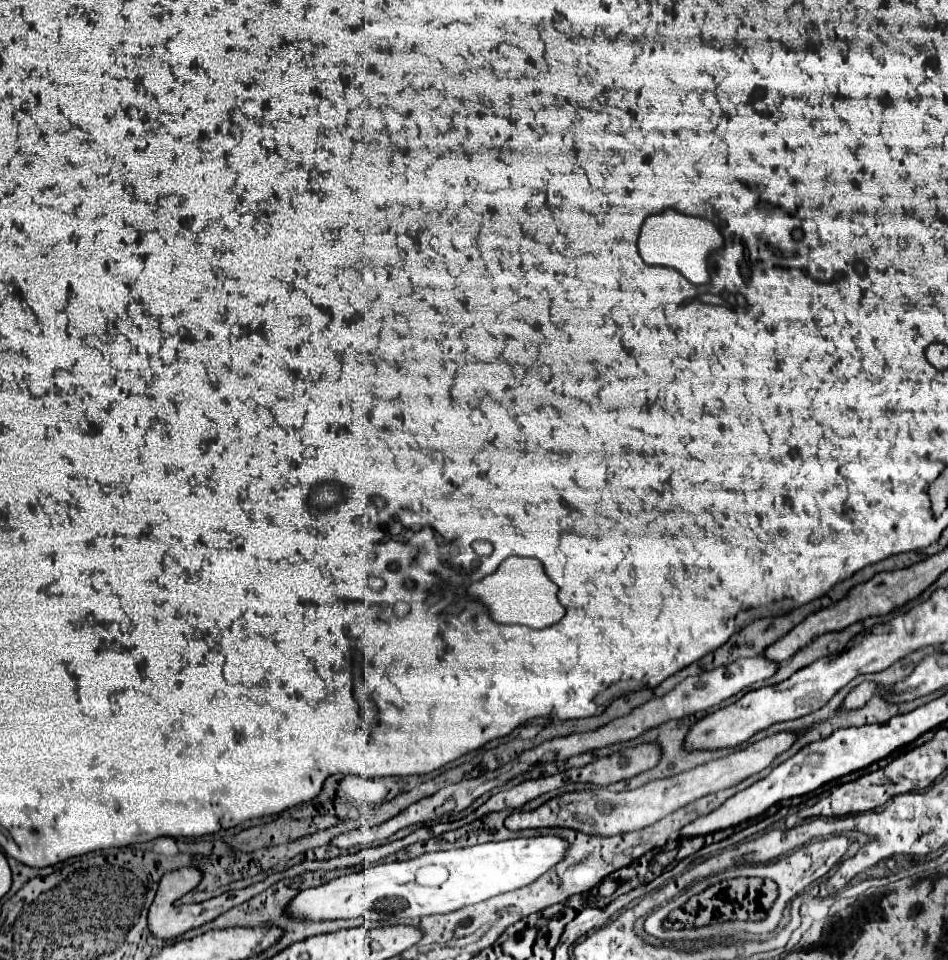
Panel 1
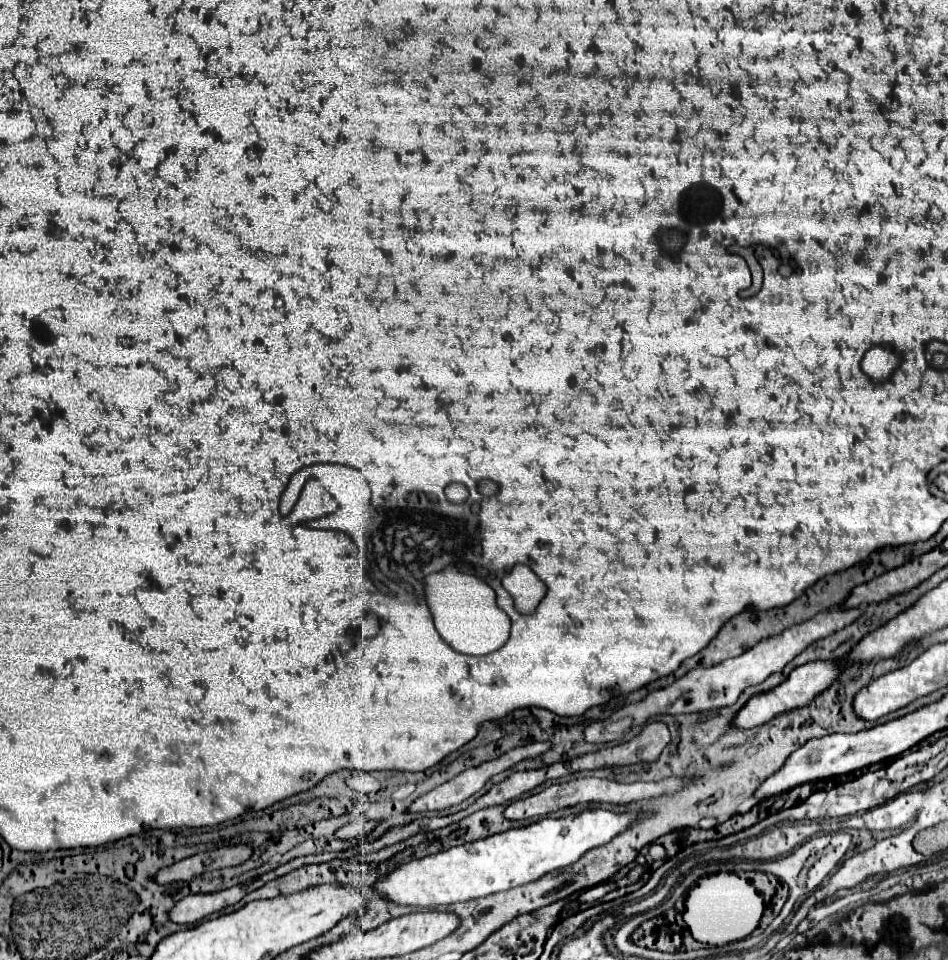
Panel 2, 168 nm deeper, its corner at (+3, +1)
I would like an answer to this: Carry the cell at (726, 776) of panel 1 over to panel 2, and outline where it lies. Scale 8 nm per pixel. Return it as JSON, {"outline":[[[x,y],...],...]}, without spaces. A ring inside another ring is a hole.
{"outline":[[[585,777],[585,779],[573,779],[569,783],[555,783],[547,789],[543,789],[541,793],[537,795],[531,795],[531,797],[523,797],[515,803],[511,803],[507,809],[505,809],[505,817],[507,819],[531,819],[531,817],[545,817],[545,815],[551,815],[553,811],[557,809],[563,809],[563,807],[571,807],[571,805],[577,805],[581,801],[607,801],[607,803],[631,803],[631,801],[639,801],[639,799],[651,799],[651,797],[657,797],[657,795],[663,795],[663,793],[673,793],[677,791],[679,787],[683,787],[683,779],[663,779],[659,783],[617,783],[617,781],[611,781],[611,779],[599,779],[599,777]]]}

